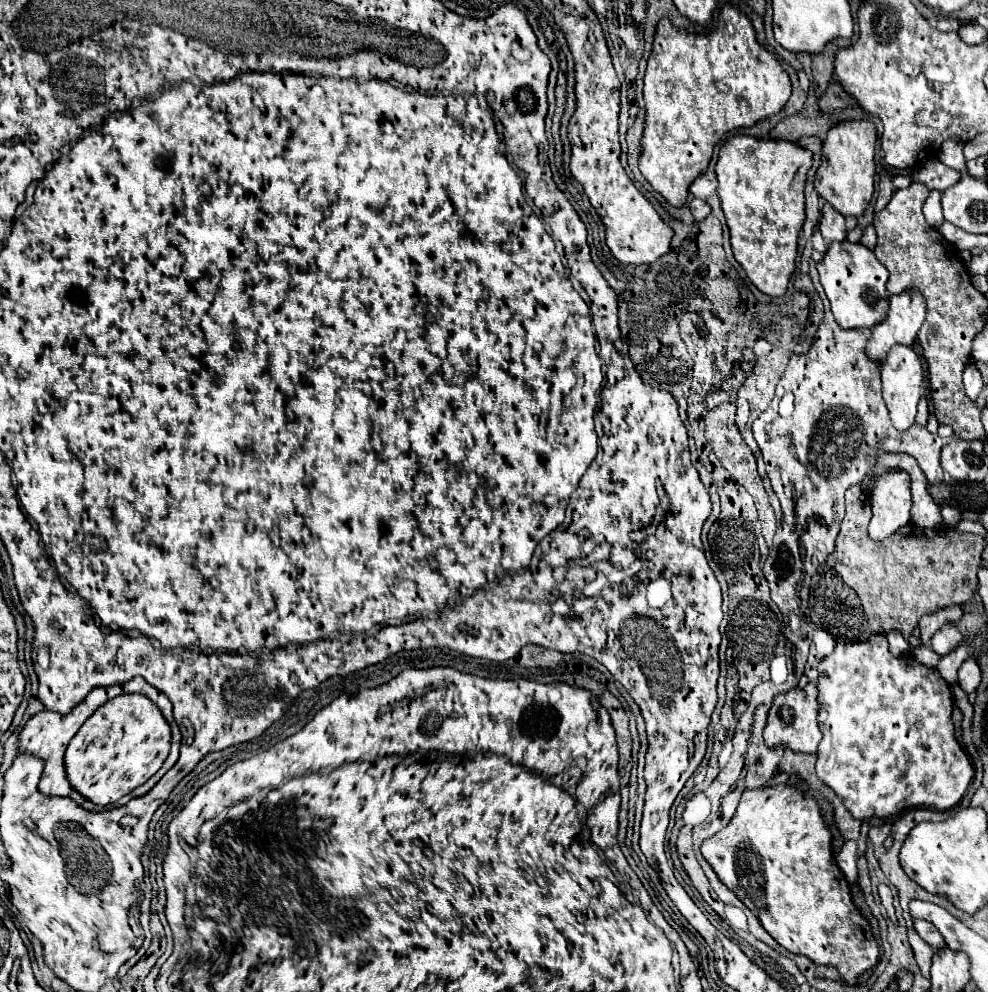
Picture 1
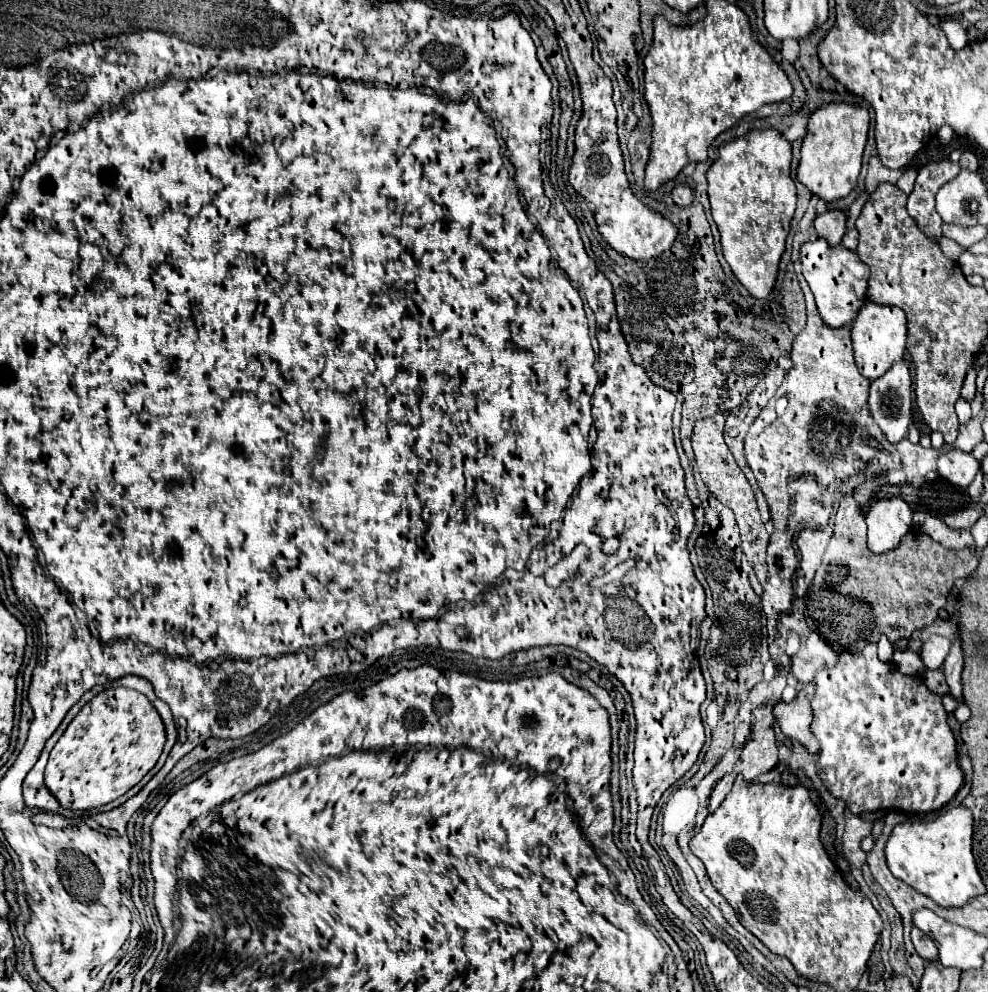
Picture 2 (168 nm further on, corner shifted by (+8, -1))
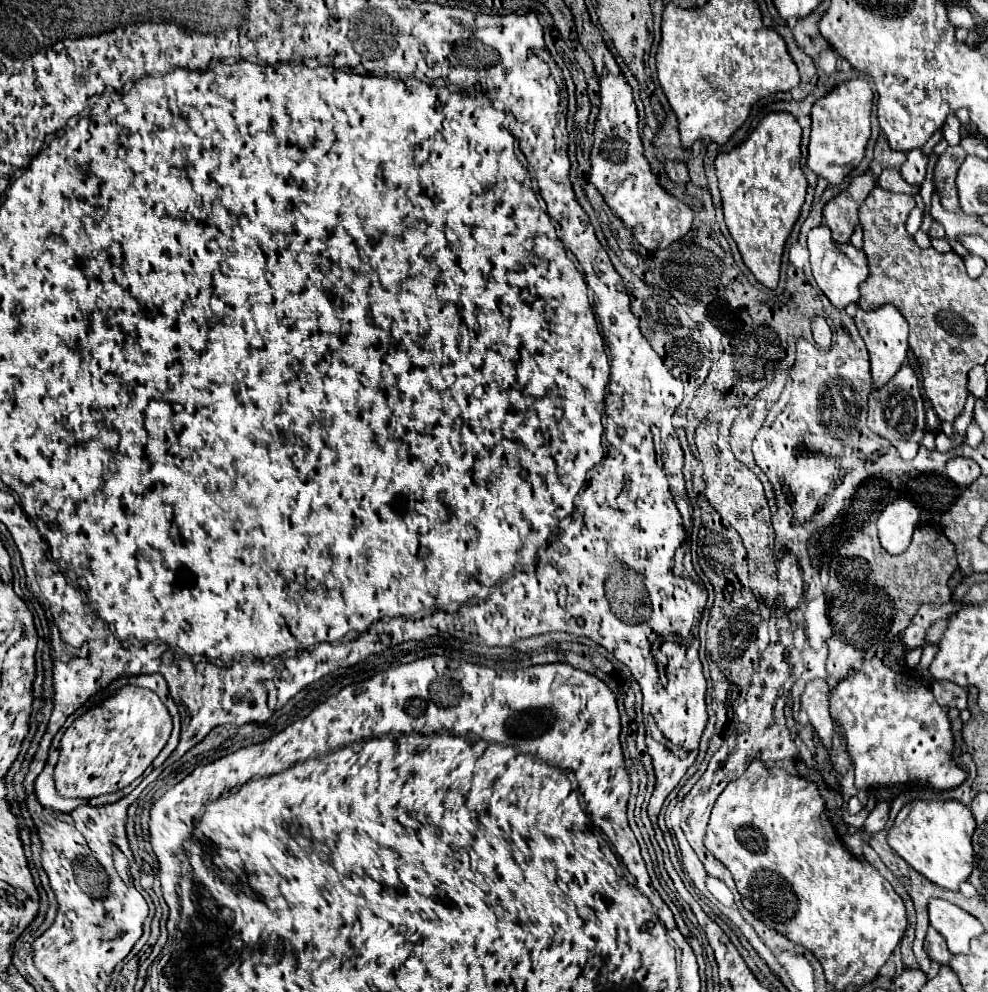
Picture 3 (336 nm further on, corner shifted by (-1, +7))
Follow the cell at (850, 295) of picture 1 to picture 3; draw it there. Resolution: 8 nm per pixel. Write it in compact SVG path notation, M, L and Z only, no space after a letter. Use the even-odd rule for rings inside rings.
M826 225L814 227L808 233L808 249L810 249L810 265L818 287L830 299L830 303L838 309L844 309L850 303L856 303L860 297L858 285L868 277L868 261L864 251L856 249L852 243L834 243L830 229Z

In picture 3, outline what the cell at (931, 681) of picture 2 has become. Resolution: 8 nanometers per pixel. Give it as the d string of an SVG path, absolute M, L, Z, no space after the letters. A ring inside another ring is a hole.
M934 681L932 683L932 693L938 701L938 705L944 707L956 707L956 709L966 709L966 697L968 697L968 689L950 683L950 681Z

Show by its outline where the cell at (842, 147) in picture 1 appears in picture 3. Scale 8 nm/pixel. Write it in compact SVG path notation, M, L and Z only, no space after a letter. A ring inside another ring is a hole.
M850 79L838 83L830 93L812 105L812 135L806 165L816 175L828 179L832 185L840 185L852 171L852 165L858 165L864 159L866 143L870 137L870 109L872 89L866 79Z

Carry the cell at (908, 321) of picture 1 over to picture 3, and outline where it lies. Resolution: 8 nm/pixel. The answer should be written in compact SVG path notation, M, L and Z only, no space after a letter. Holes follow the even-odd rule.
M884 305L884 307L874 309L874 311L858 309L854 315L854 321L856 321L856 327L858 327L858 331L868 347L868 353L870 353L870 373L872 373L874 389L880 389L906 363L908 325L906 325L904 317L898 313L898 309L894 309L892 305Z

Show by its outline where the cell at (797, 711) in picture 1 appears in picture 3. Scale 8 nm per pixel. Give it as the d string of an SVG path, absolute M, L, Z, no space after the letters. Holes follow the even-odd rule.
M814 679L806 685L806 691L800 699L802 709L808 713L808 721L818 733L820 741L826 749L832 749L832 737L834 737L834 721L830 715L830 687L824 679Z

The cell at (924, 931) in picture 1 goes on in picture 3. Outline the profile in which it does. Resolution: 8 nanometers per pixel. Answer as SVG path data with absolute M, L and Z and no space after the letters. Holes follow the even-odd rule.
M928 927L926 939L924 939L924 951L938 965L948 965L950 959L952 959L952 953L948 951L944 937L936 929L932 929L932 927Z

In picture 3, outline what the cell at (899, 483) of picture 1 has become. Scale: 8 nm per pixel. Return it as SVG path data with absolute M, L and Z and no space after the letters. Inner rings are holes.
M896 499L878 517L878 533L880 543L890 555L904 553L912 541L912 533L918 525L918 509L906 501Z

